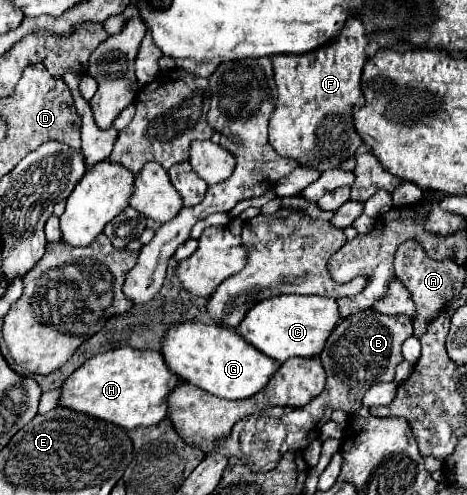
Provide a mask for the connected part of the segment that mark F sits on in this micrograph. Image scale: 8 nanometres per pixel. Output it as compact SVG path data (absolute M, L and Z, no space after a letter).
M349 17L345 29L341 31L339 39L333 45L325 45L317 51L305 55L277 55L273 57L273 71L275 71L275 85L277 85L277 103L269 123L269 143L271 147L289 159L295 159L301 167L317 169L319 173L331 171L341 167L343 161L355 157L357 149L361 147L361 137L353 125L353 109L363 105L361 93L361 73L363 65L367 63L367 33L357 17Z

